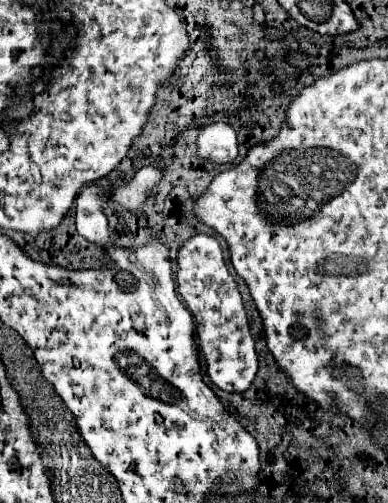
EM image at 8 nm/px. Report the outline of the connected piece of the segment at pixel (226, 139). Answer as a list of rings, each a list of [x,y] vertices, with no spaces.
[[[211,123],[201,127],[197,137],[197,157],[217,165],[233,163],[237,157],[235,129],[227,123]]]

